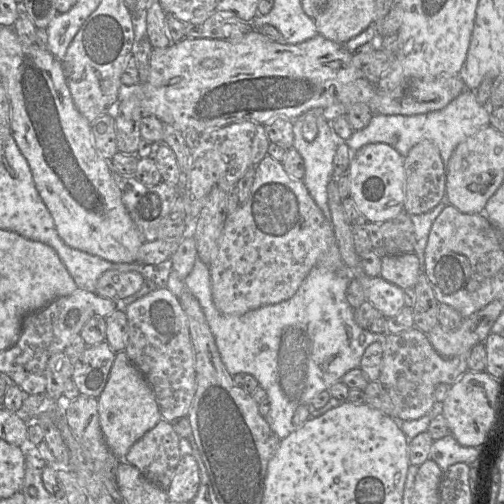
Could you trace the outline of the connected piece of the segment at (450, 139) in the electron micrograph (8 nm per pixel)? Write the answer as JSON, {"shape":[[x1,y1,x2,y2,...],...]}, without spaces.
{"shape":[[465,89,446,107,438,111,417,115,375,114,368,126,354,131,345,142,352,153,370,143,385,143,405,157,417,143,430,140,437,145,446,168,457,145,488,125,490,125,489,106,477,101,474,90]]}

